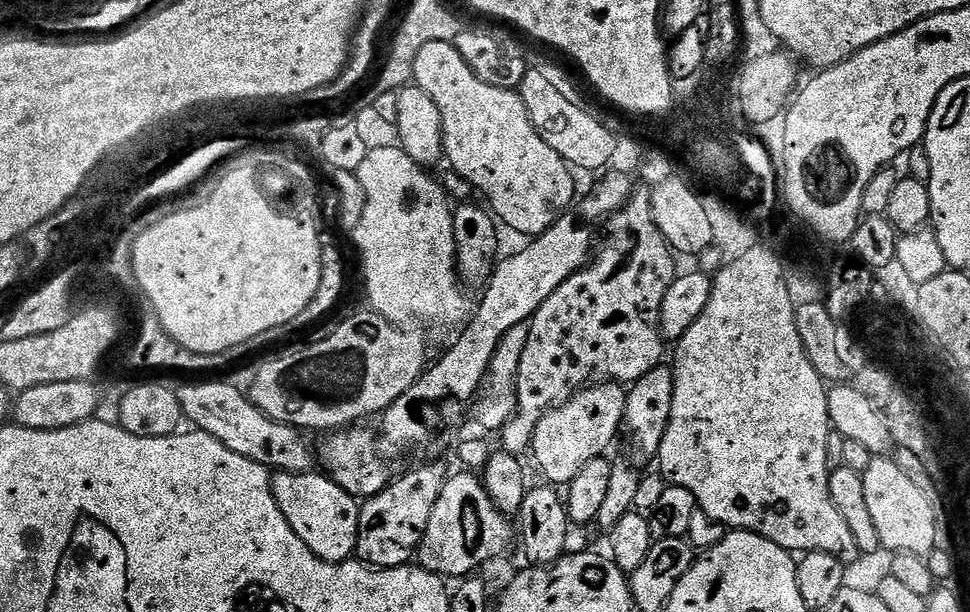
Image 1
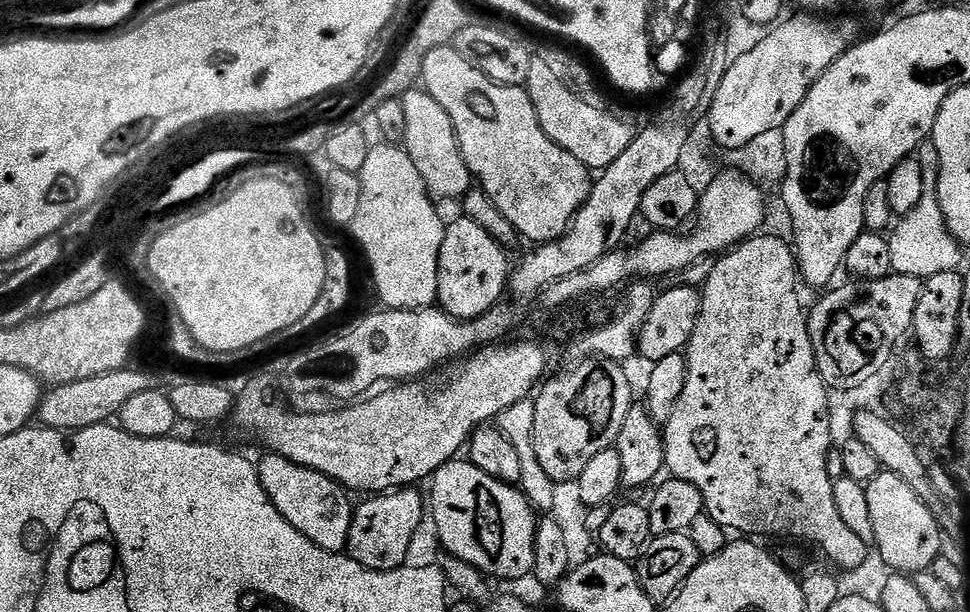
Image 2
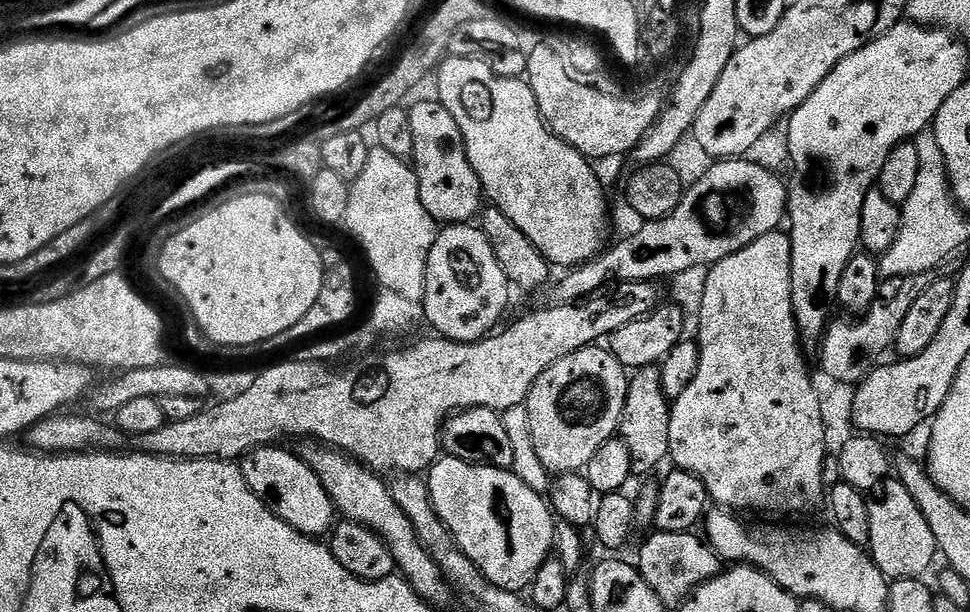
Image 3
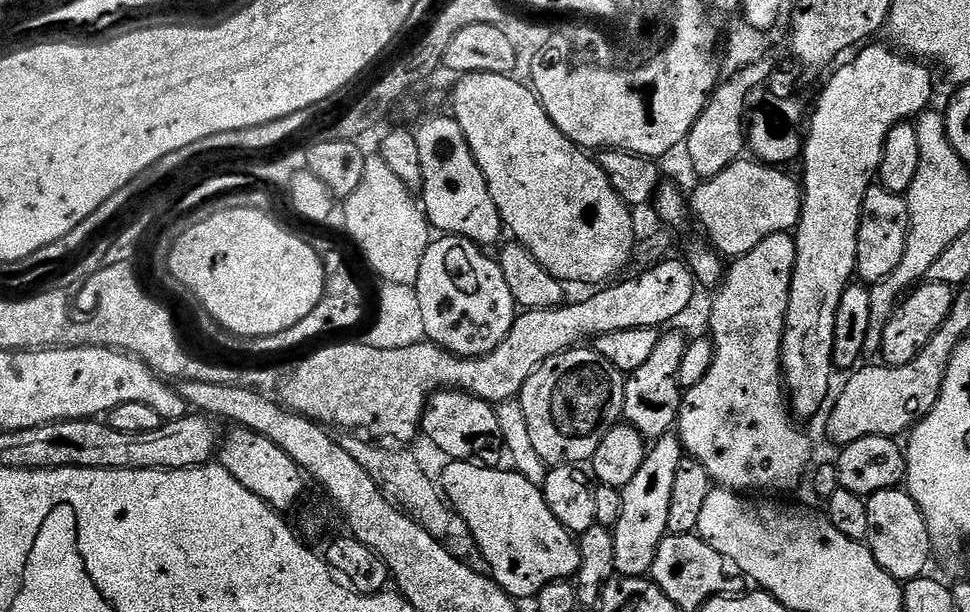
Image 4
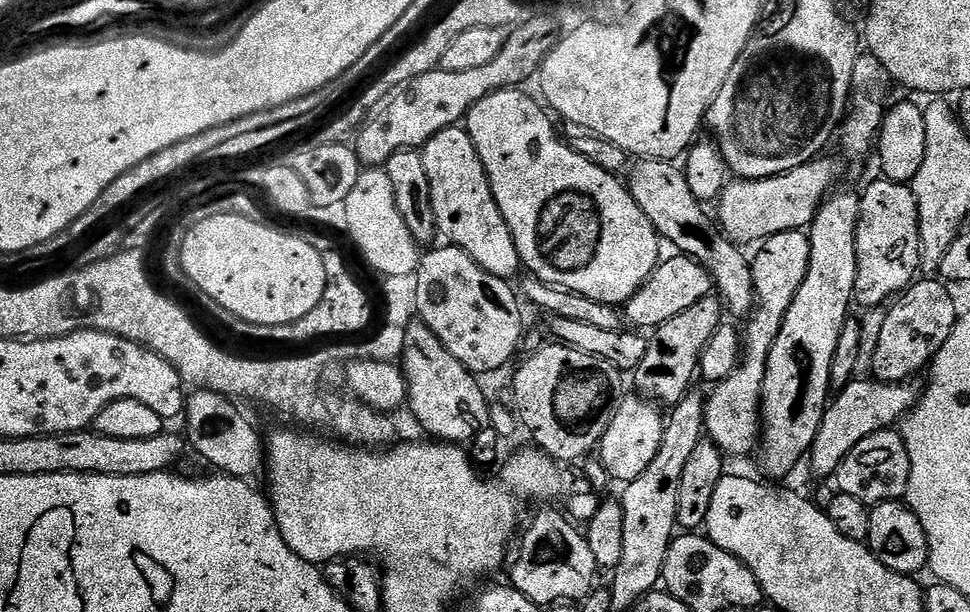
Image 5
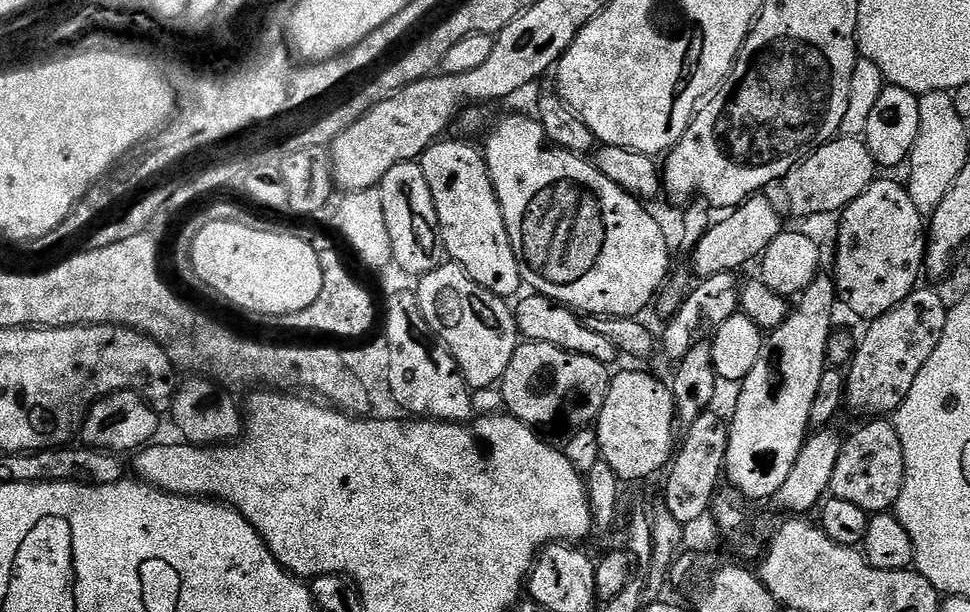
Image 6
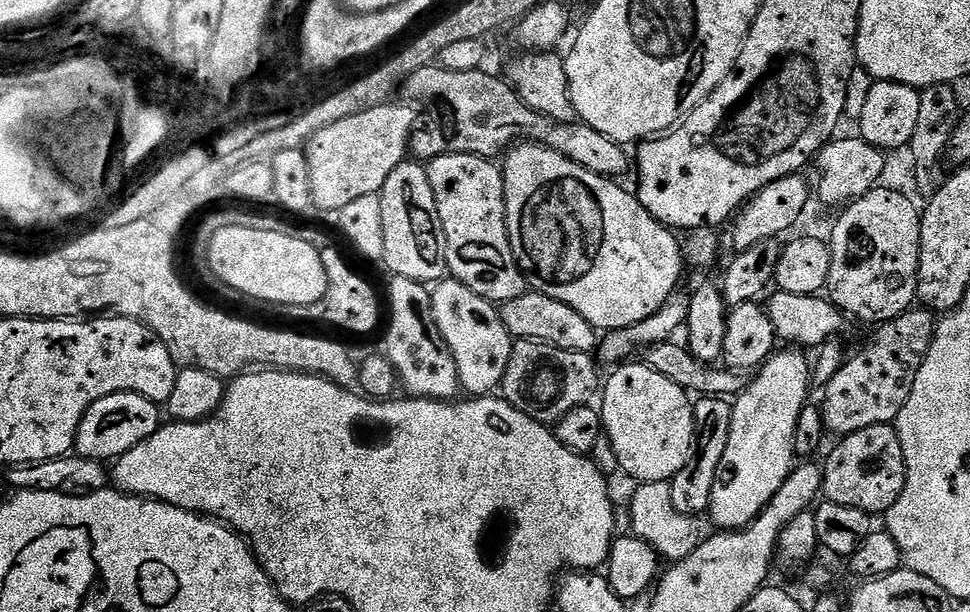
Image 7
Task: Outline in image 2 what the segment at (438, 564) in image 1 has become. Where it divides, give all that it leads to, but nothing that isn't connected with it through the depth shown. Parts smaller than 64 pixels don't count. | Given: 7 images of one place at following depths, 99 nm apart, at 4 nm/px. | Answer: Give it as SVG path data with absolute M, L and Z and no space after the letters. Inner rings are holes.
M464 458L444 464L431 476L431 484L430 520L436 523L436 536L447 555L458 557L488 578L532 576L538 516L519 487L503 484Z

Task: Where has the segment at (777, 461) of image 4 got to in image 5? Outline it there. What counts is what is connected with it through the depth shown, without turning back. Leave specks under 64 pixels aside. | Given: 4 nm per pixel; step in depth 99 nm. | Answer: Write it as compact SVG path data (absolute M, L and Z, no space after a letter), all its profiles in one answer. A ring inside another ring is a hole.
M807 231L779 232L768 237L759 245L760 253L756 260L751 261L753 286L756 288L756 307L751 316L747 317L748 324L742 328L742 355L740 363L732 369L726 379L719 381L716 388L706 396L704 405L704 431L707 439L720 447L720 451L732 456L744 456L748 451L755 449L758 444L758 437L762 431L762 421L760 419L760 391L762 382L766 374L766 362L770 354L772 339L776 337L776 332L782 326L786 310L790 310L790 302L794 302L794 294L798 294L798 286L802 286L802 278L806 278L806 270L810 262L810 242Z

